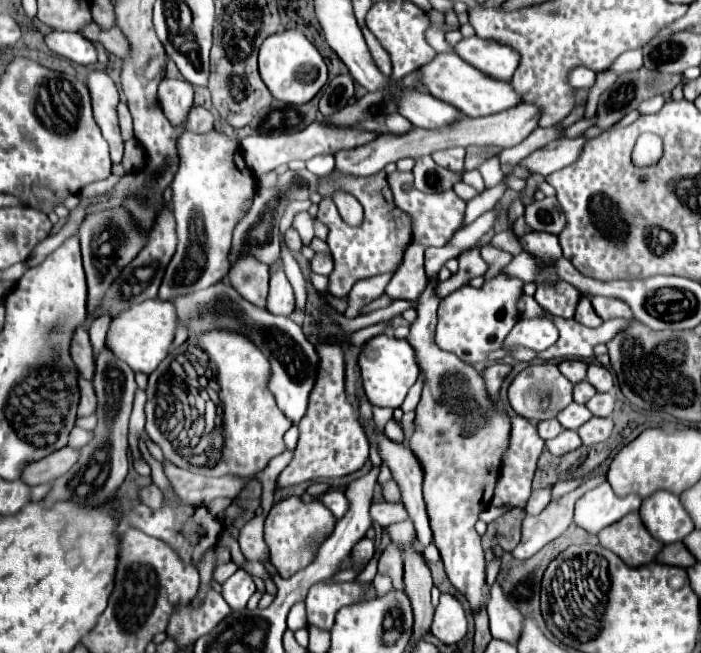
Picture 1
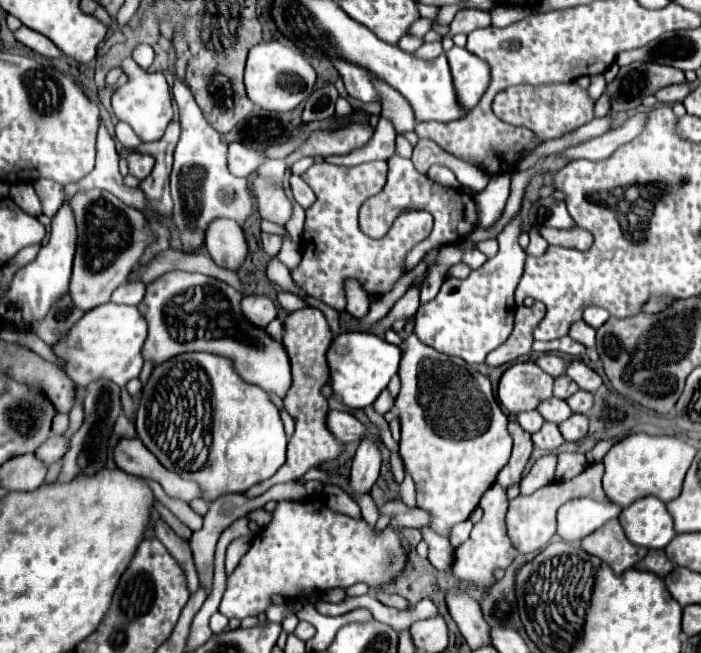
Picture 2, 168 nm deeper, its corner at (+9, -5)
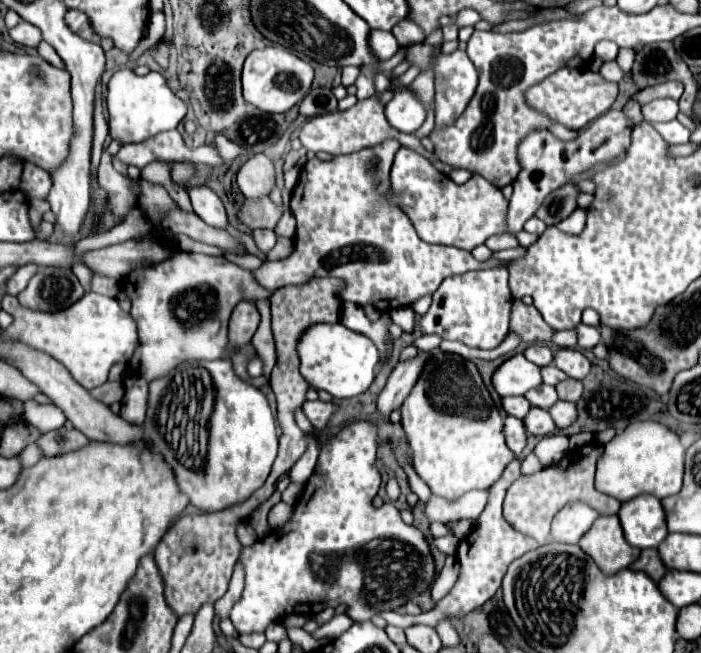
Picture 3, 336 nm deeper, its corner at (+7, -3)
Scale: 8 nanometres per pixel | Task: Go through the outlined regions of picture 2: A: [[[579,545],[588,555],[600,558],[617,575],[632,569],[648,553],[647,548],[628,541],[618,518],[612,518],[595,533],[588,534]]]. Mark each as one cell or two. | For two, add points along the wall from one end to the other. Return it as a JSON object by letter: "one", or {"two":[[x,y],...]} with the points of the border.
{"A":"one"}

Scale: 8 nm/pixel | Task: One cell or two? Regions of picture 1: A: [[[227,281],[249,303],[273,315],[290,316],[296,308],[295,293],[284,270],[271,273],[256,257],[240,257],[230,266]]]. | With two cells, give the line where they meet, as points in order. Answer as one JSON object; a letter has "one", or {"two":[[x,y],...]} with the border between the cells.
{"A":{"two":[[271,273],[267,289],[267,308]]}}

